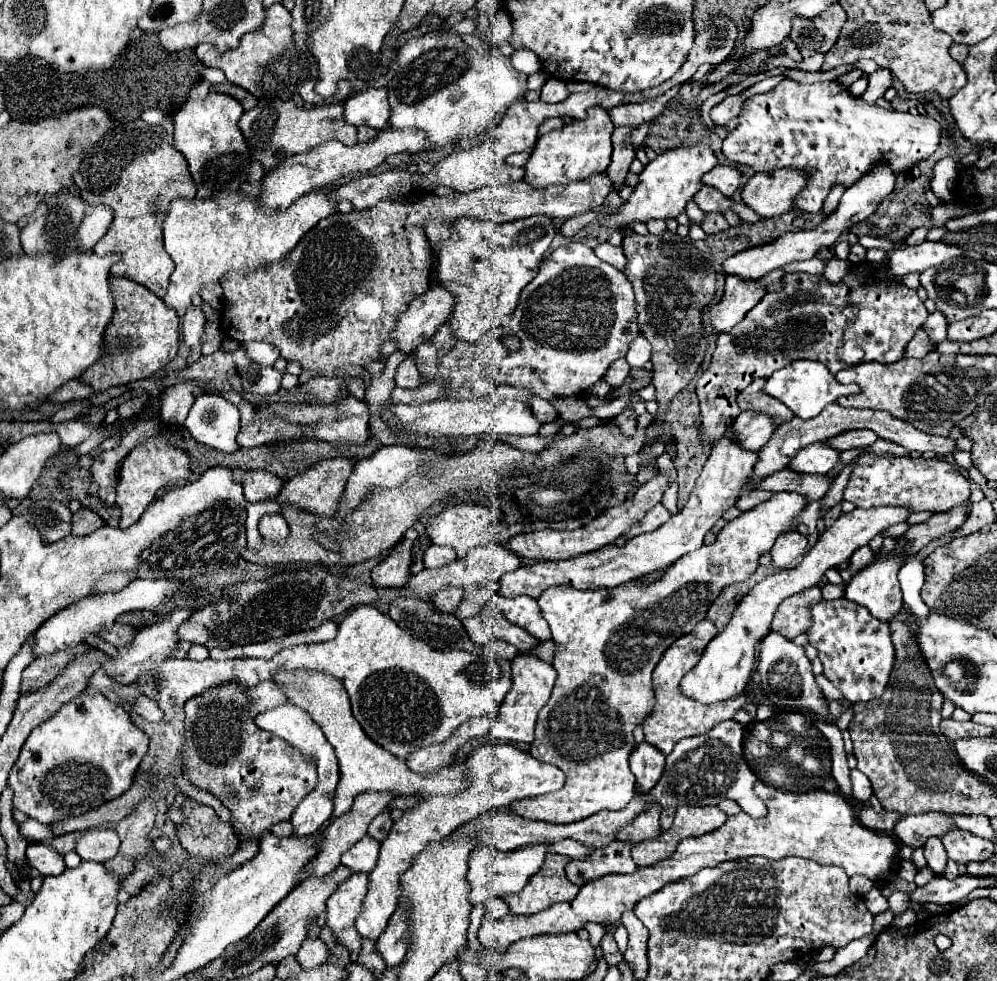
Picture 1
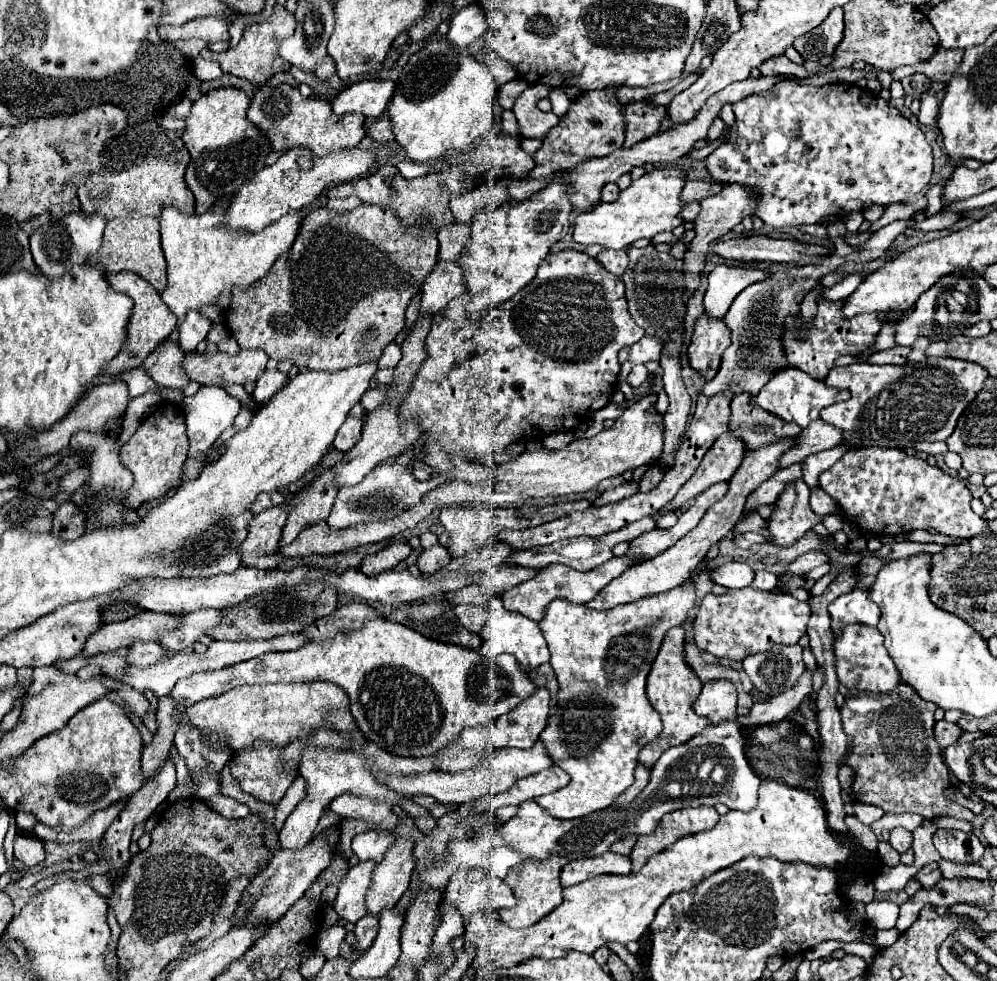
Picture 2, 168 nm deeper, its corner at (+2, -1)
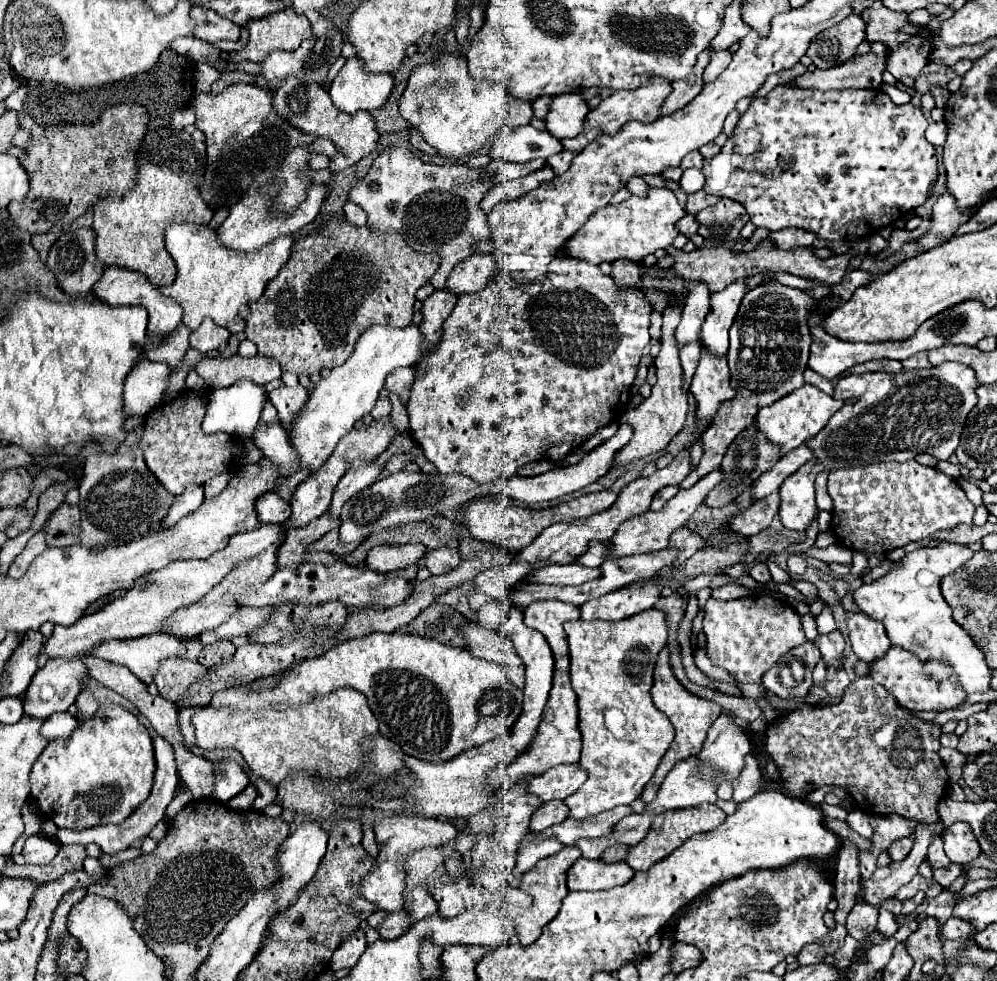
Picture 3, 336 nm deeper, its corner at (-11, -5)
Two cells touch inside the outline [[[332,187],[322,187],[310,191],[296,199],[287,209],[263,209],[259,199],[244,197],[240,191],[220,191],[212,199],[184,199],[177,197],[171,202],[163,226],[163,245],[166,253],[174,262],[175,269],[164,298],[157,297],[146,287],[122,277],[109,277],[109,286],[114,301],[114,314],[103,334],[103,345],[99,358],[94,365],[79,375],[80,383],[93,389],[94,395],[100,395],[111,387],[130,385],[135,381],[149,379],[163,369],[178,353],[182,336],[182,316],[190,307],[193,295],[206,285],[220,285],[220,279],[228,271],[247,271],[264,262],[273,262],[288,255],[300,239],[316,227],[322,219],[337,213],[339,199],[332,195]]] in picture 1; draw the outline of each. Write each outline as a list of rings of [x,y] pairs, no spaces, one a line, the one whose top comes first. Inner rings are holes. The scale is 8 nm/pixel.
[[[322,187],[310,191],[296,199],[287,209],[263,209],[259,199],[244,197],[240,191],[220,191],[212,199],[184,199],[177,197],[171,202],[165,216],[163,226],[163,245],[166,253],[174,262],[175,269],[170,277],[170,284],[164,302],[175,309],[179,319],[184,316],[192,302],[193,295],[206,285],[220,285],[220,279],[228,271],[247,271],[254,269],[264,262],[273,262],[288,255],[300,239],[316,227],[322,219],[337,213],[339,199],[332,195],[332,187]]]
[[[110,276],[109,286],[114,314],[103,334],[100,356],[94,365],[79,375],[80,383],[92,388],[94,395],[111,387],[127,386],[153,377],[176,357],[182,340],[181,320],[163,298],[131,279]]]

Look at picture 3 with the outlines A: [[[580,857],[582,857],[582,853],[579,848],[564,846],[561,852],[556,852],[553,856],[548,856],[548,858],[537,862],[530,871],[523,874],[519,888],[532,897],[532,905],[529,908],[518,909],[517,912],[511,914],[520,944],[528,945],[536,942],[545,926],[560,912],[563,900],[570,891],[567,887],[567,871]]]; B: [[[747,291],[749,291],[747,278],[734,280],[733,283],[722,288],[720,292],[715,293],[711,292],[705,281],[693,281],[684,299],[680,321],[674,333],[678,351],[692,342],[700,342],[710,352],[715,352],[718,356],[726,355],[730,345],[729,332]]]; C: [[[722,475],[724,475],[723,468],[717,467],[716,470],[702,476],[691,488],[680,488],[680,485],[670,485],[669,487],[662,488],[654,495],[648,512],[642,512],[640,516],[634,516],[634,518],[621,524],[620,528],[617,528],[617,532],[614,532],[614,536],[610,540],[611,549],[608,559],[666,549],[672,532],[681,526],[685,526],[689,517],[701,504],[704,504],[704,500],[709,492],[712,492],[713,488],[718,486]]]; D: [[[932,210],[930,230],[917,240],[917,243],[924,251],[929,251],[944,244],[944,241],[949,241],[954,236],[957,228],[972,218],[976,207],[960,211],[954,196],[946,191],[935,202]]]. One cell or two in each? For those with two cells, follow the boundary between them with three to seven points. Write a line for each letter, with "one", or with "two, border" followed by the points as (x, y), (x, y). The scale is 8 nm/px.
A: one
B: two, border (711, 292), (708, 312), (700, 328), (700, 341)
C: two, border (680, 488), (658, 510), (650, 510)
D: one

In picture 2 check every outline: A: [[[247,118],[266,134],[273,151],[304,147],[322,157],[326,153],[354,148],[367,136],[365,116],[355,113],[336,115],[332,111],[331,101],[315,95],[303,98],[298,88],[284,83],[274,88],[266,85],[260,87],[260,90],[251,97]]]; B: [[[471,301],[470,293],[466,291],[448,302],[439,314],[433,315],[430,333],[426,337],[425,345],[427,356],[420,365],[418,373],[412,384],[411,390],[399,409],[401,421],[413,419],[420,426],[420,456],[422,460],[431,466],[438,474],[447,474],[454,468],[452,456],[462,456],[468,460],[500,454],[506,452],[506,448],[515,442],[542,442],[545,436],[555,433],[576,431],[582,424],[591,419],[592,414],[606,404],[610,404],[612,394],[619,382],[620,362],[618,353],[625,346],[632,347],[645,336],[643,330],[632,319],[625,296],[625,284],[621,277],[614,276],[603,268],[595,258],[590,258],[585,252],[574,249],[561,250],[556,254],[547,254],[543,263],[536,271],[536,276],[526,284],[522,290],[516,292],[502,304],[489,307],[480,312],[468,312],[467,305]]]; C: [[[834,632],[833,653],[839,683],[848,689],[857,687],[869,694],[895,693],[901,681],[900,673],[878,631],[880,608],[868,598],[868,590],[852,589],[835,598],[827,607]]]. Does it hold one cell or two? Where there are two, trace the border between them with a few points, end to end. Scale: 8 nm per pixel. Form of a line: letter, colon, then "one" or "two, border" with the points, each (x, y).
A: one
B: one
C: two, border (876, 627), (852, 623), (847, 625), (842, 630), (842, 633), (834, 639)

